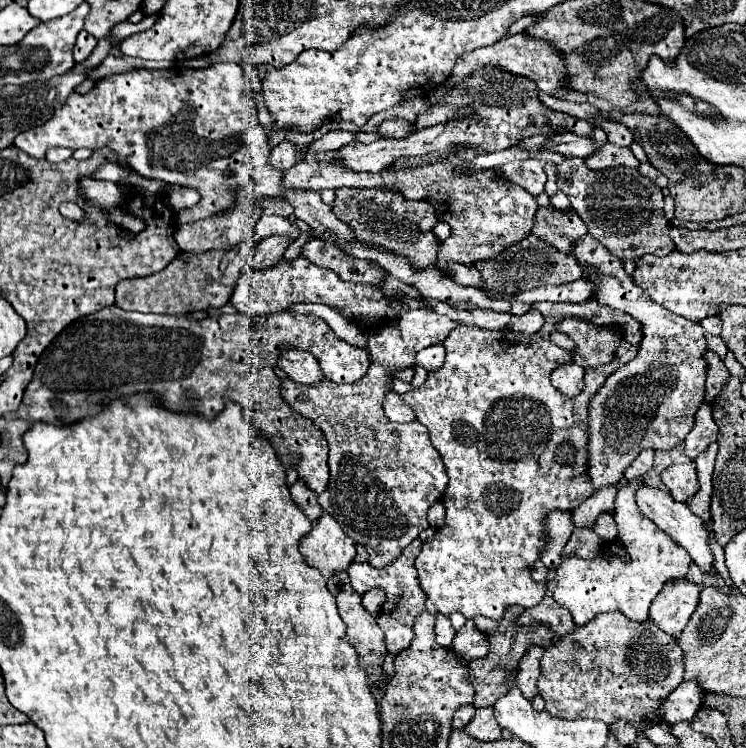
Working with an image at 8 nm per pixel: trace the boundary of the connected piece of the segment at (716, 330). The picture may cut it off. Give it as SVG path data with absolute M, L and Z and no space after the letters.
M708 316L702 320L702 328L708 332L708 334L720 334L722 330L722 320L720 316Z

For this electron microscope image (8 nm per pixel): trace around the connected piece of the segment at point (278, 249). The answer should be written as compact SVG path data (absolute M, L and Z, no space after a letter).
M270 236L260 240L246 270L262 270L262 268L274 266L278 260L282 260L288 244L290 244L290 238L286 236Z

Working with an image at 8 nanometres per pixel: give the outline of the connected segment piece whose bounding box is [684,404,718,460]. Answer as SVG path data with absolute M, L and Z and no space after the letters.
M702 404L696 414L696 424L684 440L686 456L696 460L696 456L702 450L706 450L706 446L710 446L710 442L716 440L716 436L718 436L718 428L716 428L716 422L712 420L712 410L708 404Z

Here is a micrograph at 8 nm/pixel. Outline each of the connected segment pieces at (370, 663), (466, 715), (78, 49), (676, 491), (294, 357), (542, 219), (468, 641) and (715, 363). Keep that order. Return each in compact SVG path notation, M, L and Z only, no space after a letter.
M334 574L334 578L328 578L328 590L332 592L332 596L336 598L338 604L338 612L340 618L344 620L344 624L348 626L348 642L354 646L354 650L358 652L358 660L360 666L370 672L372 682L376 684L382 678L382 660L386 656L386 646L384 646L384 634L380 630L380 626L376 624L374 616L370 616L364 606L362 606L362 596L350 586L350 576L348 574Z
M472 704L462 706L462 708L454 714L454 718L452 718L452 728L464 728L464 726L470 722L470 718L474 716L474 712L476 712L476 708L474 708Z
M82 30L78 34L78 40L76 40L76 46L74 46L74 56L88 56L96 46L96 38L90 36L86 30Z
M676 464L668 466L662 474L662 482L672 494L674 500L686 502L690 496L696 494L698 490L698 480L696 480L696 466L694 464Z
M286 348L278 356L278 366L300 384L314 384L316 380L322 380L324 374L320 372L320 366L316 358L300 348Z
M554 206L540 208L534 220L532 234L542 238L546 244L558 248L564 254L574 252L574 242L582 238L582 234L588 234L586 224L574 210L558 210Z
M466 620L462 630L456 634L452 648L458 658L470 662L476 658L484 658L490 652L490 640L486 640L486 634L482 634L472 620Z
M706 352L706 366L708 370L706 370L706 398L704 400L710 404L718 396L718 392L724 388L724 382L730 378L730 372L726 370L720 356L714 352Z

